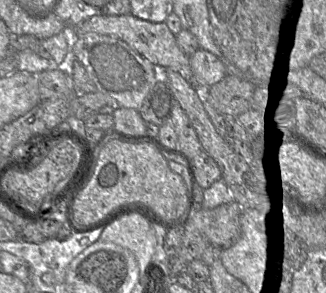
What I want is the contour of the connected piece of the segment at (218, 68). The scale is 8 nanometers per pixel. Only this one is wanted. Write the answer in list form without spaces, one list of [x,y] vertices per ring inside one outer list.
[[[198,49],[189,56],[193,72],[193,84],[200,90],[219,82],[226,75],[226,68],[222,61],[204,49]]]

